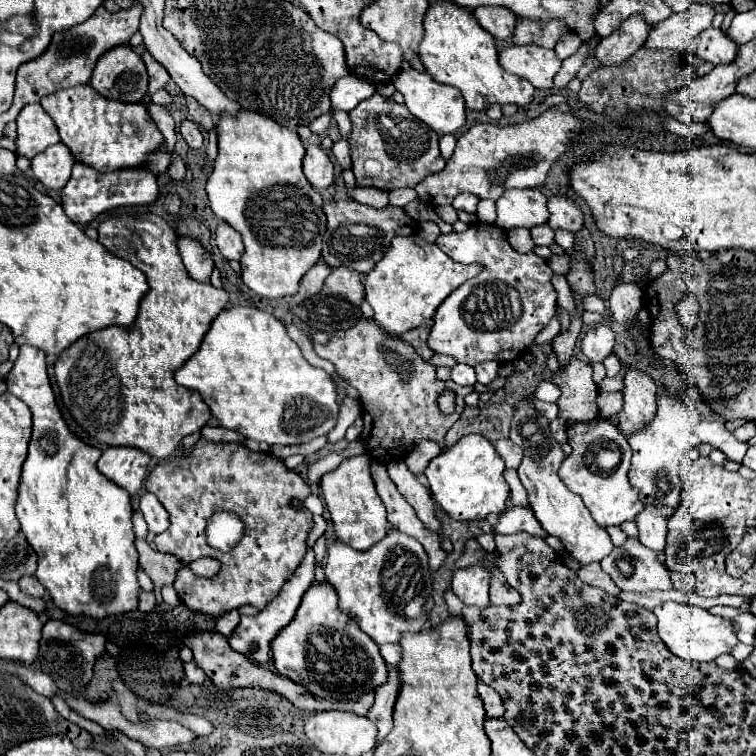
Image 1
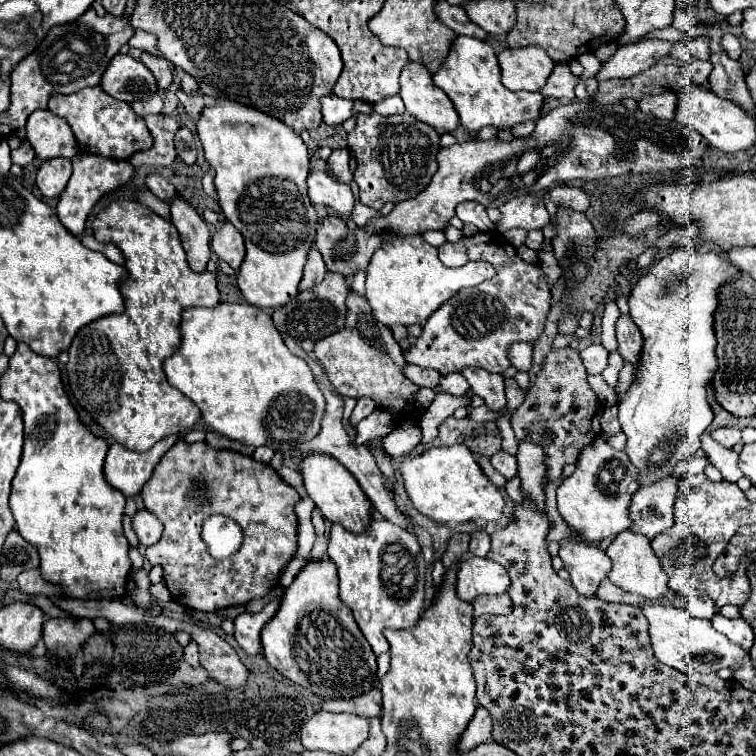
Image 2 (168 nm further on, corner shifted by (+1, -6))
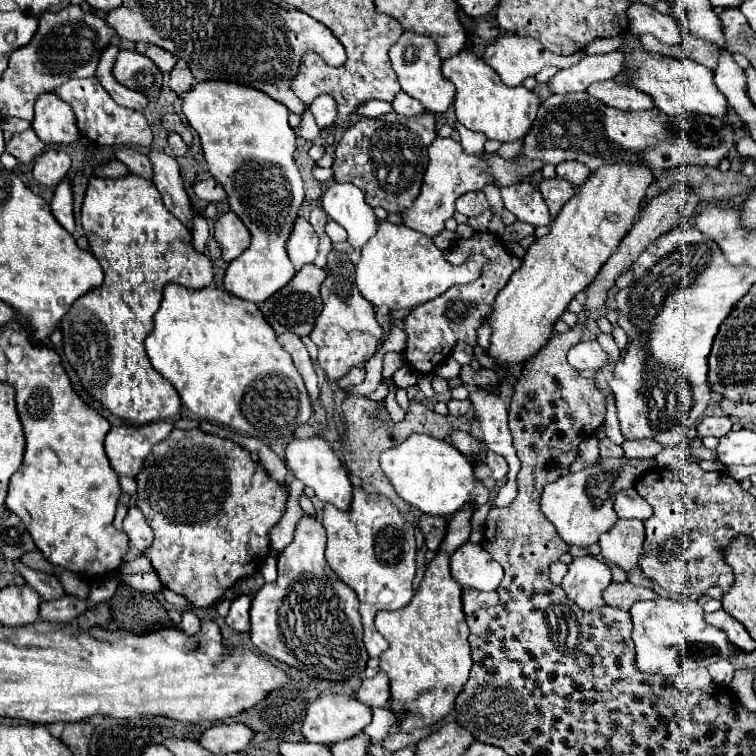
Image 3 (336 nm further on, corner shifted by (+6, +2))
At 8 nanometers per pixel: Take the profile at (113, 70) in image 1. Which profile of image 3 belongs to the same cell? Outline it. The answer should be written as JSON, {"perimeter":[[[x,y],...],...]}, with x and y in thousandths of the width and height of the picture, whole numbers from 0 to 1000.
{"perimeter":[[[160,66],[149,87],[149,101],[168,116],[202,130],[216,114],[216,98],[200,77],[192,77],[184,69]]]}

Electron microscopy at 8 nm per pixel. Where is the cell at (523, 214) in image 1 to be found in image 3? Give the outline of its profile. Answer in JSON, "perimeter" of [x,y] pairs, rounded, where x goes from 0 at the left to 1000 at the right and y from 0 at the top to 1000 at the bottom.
{"perimeter":[[[697,241],[676,243],[673,249],[663,249],[665,270],[673,280],[684,286],[684,291],[705,296],[705,299],[726,299],[729,283],[726,275],[710,249]]]}

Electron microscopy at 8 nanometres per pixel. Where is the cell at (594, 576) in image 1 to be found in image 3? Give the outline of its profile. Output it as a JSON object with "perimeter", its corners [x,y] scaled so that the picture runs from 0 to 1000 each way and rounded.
{"perimeter":[[[835,770],[827,772],[808,772],[800,783],[798,783],[798,794],[811,802],[811,804],[821,804],[821,807],[832,807],[840,796],[845,794],[864,794],[869,791],[869,786],[861,778],[851,778],[851,775],[840,775]]]}

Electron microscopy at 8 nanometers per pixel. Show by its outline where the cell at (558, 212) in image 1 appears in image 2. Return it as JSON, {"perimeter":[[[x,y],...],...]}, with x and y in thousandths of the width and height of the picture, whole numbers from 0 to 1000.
{"perimeter":[[[735,246],[728,251],[728,262],[738,275],[759,275],[759,280],[775,280],[780,265],[772,251],[757,246]]]}

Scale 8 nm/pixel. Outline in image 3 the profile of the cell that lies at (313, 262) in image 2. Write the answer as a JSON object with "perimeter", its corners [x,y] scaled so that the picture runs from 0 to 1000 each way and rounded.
{"perimeter":[[[401,283],[388,296],[380,336],[382,336],[390,357],[396,357],[403,349],[411,349],[419,339],[419,310],[414,307],[411,296],[406,294],[406,288]]]}

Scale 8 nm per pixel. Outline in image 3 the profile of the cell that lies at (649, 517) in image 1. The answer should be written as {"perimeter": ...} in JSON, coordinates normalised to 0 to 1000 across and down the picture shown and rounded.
{"perimeter":[[[827,646],[824,651],[816,651],[811,672],[819,685],[856,688],[864,680],[864,672],[840,651],[840,646]]]}

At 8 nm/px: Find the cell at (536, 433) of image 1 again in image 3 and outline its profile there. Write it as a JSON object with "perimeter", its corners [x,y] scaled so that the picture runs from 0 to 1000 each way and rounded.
{"perimeter":[[[784,735],[761,738],[742,770],[750,791],[774,810],[787,810],[800,802],[795,783],[808,772],[808,754]]]}

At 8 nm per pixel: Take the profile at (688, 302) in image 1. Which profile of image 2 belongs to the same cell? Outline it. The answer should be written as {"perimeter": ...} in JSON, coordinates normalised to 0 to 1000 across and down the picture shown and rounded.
{"perimeter":[[[902,325],[870,344],[833,389],[833,418],[852,444],[852,463],[849,489],[841,495],[831,521],[817,532],[817,553],[823,561],[823,571],[831,579],[828,601],[847,627],[847,643],[857,643],[881,630],[889,630],[889,622],[897,611],[905,611],[926,595],[926,577],[944,553],[944,545],[934,526],[934,511],[947,492],[947,444],[942,421],[947,410],[947,386],[950,378],[955,378],[960,370],[968,370],[974,362],[976,357],[968,349],[958,347],[952,336],[939,333],[923,339],[921,328]]]}

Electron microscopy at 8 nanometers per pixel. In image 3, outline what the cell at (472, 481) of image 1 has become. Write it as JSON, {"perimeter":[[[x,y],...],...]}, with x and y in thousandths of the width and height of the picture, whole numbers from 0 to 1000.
{"perimeter":[[[546,574],[533,587],[525,587],[504,601],[504,622],[520,640],[522,651],[544,669],[573,683],[597,683],[618,664],[636,669],[647,661],[647,648],[628,632],[623,611],[594,585]]]}

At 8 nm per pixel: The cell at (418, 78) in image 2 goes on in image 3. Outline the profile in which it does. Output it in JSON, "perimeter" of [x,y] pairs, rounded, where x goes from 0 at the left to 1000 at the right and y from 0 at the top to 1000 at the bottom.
{"perimeter":[[[533,42],[530,50],[517,61],[515,77],[517,77],[520,93],[528,101],[528,111],[533,122],[554,132],[565,148],[586,151],[594,143],[597,132],[602,130],[602,114],[583,95],[586,79],[578,74],[578,58],[573,50],[557,48],[552,42]]]}

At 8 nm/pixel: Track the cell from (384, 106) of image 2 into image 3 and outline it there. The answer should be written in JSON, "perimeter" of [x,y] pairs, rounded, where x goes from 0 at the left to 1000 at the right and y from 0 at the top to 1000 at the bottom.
{"perimeter":[[[528,122],[522,135],[520,135],[520,143],[525,151],[533,151],[533,153],[554,153],[562,148],[562,143],[557,140],[557,135],[549,135],[541,124],[536,122]]]}

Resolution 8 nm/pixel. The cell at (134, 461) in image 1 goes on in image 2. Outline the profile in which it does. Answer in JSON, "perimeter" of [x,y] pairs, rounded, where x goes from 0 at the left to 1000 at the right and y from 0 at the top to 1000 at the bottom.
{"perimeter":[[[222,577],[212,582],[204,593],[196,598],[172,598],[161,587],[148,587],[140,603],[138,614],[138,632],[140,638],[159,648],[164,656],[180,656],[185,653],[188,643],[196,638],[204,616],[209,608],[228,593],[228,587],[235,582],[235,577]]]}

